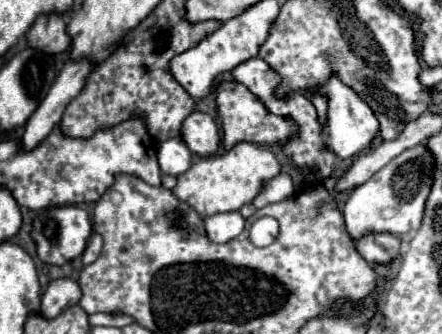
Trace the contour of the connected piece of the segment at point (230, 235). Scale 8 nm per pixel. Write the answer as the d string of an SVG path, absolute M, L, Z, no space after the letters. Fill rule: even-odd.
M223 212L205 218L205 230L213 242L229 242L245 228L245 220L239 212Z

